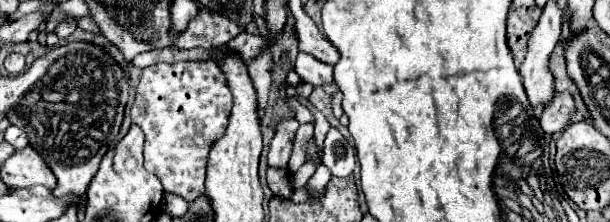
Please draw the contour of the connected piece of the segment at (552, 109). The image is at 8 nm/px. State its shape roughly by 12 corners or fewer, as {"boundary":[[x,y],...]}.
{"boundary":[[558,93],[542,111],[544,133],[562,131],[574,115],[570,93]]}

